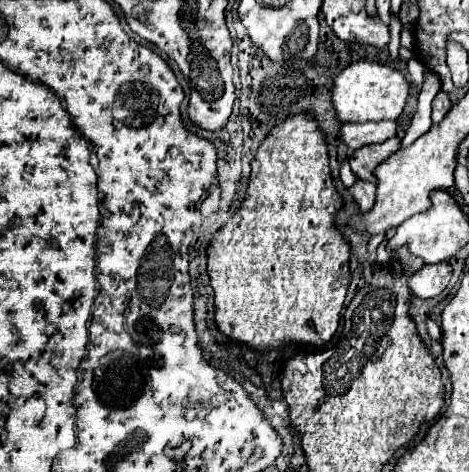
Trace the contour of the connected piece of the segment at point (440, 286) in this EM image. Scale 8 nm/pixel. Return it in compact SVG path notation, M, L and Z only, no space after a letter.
M448 262L424 264L418 272L408 276L408 288L418 298L434 298L448 286L452 276L452 268Z

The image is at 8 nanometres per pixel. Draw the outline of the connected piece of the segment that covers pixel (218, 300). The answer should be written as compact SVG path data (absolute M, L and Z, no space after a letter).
M296 114L296 118L288 118L286 122L278 124L274 130L270 130L270 134L266 136L266 140L262 142L262 146L258 148L258 152L252 160L252 174L250 174L248 194L246 194L240 210L236 212L236 216L232 216L232 220L226 226L222 226L216 232L216 236L212 238L212 242L208 246L208 276L210 276L210 284L214 288L214 308L216 308L214 320L216 320L216 328L228 340L242 342L244 346L248 346L250 350L256 350L256 352L266 352L266 350L282 348L284 344L290 344L290 342L322 346L334 336L334 332L338 328L340 310L342 310L342 304L344 304L344 298L346 298L346 290L348 290L348 284L350 284L350 272L348 272L350 248L342 240L342 234L332 226L334 212L340 206L342 206L342 198L336 192L332 176L330 176L328 150L326 150L326 144L324 144L324 134L316 126L314 118L304 118L304 114Z

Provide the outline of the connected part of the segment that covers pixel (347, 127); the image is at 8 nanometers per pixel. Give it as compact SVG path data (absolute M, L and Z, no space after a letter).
M380 120L380 122L364 122L364 124L342 124L340 138L348 146L348 150L356 150L366 144L378 144L396 134L396 122Z

